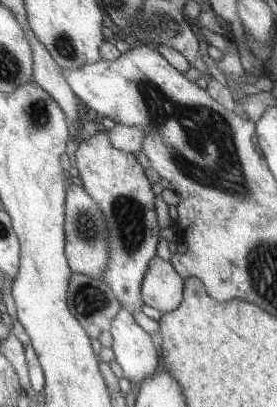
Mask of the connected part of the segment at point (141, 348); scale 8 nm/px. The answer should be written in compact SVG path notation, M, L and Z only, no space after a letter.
M121 308L109 332L114 339L111 349L115 362L122 369L123 377L142 385L146 378L157 374L160 365L157 338L144 332L132 313Z

